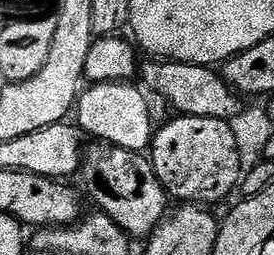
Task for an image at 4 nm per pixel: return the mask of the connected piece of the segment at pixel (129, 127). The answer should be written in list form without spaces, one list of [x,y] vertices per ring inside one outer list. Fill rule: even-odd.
[[[129,81],[95,82],[87,85],[79,93],[76,103],[76,122],[83,135],[90,137],[91,134],[99,143],[119,146],[121,150],[149,151],[156,123],[150,118],[151,99],[139,90]]]

